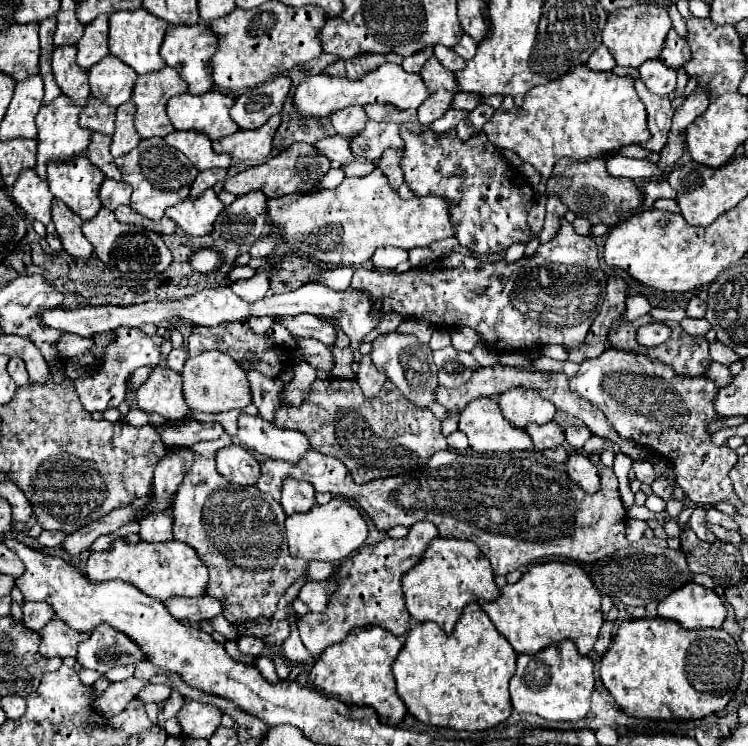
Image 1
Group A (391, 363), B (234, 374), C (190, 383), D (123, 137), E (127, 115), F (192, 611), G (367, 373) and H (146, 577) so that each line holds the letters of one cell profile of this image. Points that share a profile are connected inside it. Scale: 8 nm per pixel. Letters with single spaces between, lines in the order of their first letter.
A
B C
D E
F
G
H

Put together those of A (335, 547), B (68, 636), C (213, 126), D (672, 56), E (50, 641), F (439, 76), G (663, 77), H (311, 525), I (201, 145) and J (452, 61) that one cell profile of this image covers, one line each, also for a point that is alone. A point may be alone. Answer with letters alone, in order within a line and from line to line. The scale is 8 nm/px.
A H
B E
C
D
F
G
I
J

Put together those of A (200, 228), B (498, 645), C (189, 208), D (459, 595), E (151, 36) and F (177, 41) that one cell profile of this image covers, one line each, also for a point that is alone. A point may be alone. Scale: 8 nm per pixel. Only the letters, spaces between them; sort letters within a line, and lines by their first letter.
A C
B
D
E
F

